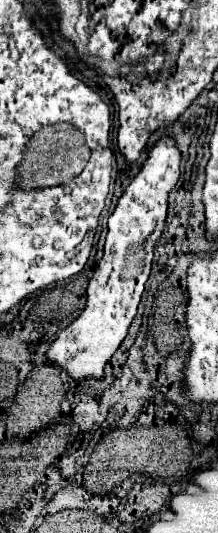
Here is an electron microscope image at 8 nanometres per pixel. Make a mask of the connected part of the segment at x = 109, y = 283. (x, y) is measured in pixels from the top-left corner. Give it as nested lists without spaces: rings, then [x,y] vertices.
[[[172,138],[160,140],[152,148],[148,160],[142,164],[138,176],[124,190],[112,216],[108,218],[104,254],[88,284],[86,308],[68,328],[58,334],[58,338],[46,352],[46,360],[62,368],[74,382],[86,378],[100,380],[106,362],[126,338],[128,326],[136,316],[136,308],[150,274],[154,246],[164,230],[168,192],[174,188],[176,180],[182,174],[180,160],[182,154],[176,148],[176,142]]]

